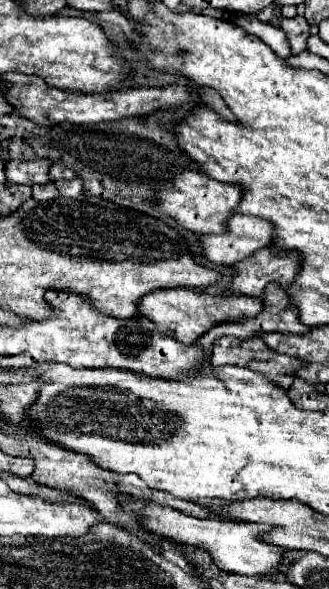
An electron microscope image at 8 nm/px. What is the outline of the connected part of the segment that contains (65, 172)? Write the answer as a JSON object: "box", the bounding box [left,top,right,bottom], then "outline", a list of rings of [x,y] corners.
{"box":[50,163,76,181],"outline":[[[54,163],[50,167],[50,177],[52,181],[56,181],[56,179],[74,179],[76,175],[74,171],[70,171],[70,167],[62,167],[62,163]]]}

